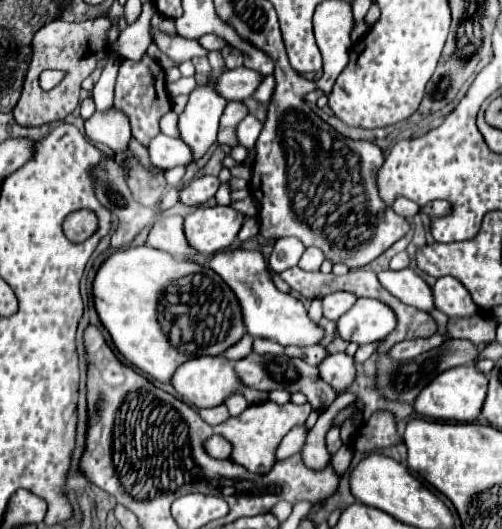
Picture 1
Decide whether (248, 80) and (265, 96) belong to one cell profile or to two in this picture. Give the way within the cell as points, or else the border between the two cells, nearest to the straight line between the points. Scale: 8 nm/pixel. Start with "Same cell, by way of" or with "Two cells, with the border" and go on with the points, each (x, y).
Two cells, with the border (253, 98), (255, 91), (257, 91), (259, 85), (261, 85), (261, 83), (263, 82), (264, 76)

